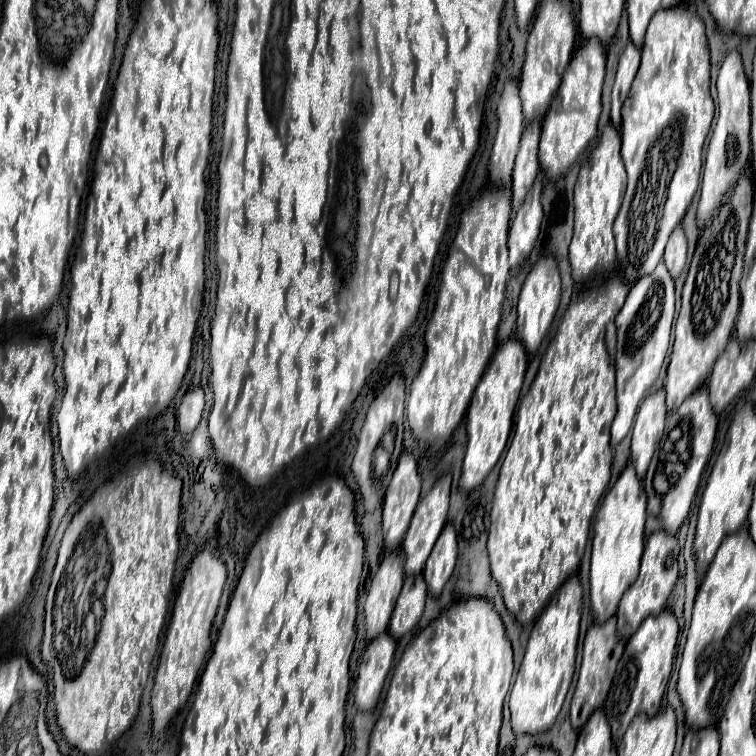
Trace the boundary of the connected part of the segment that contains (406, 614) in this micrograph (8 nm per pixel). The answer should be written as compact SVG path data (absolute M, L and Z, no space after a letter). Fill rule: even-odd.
M406 577L404 589L396 601L396 609L390 619L388 633L394 639L400 639L404 633L416 627L424 613L424 603L426 603L426 581L424 577Z

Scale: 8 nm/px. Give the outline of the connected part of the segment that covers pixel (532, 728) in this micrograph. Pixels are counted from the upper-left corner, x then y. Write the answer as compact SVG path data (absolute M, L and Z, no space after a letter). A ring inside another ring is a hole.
M572 575L538 617L536 631L530 633L524 661L520 665L516 683L510 691L512 729L516 735L526 733L536 735L548 731L562 709L562 703L566 699L574 675L576 645L580 631L580 607L582 607L582 587L578 577Z

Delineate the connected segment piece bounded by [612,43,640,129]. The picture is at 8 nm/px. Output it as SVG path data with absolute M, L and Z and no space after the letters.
M628 43L624 53L620 55L616 83L614 83L614 91L612 91L612 125L616 129L620 129L620 123L622 123L620 109L622 109L624 99L628 97L628 91L630 91L630 85L636 77L638 65L640 65L640 49L634 43Z

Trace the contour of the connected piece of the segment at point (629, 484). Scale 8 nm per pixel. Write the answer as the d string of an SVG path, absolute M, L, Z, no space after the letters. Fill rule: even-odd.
M630 461L622 471L620 479L616 481L616 485L604 497L604 503L600 505L598 515L594 519L590 599L592 599L592 613L600 623L614 617L622 593L638 577L640 557L644 551L644 521L646 521L646 503L640 503L640 499L644 499L644 489Z

